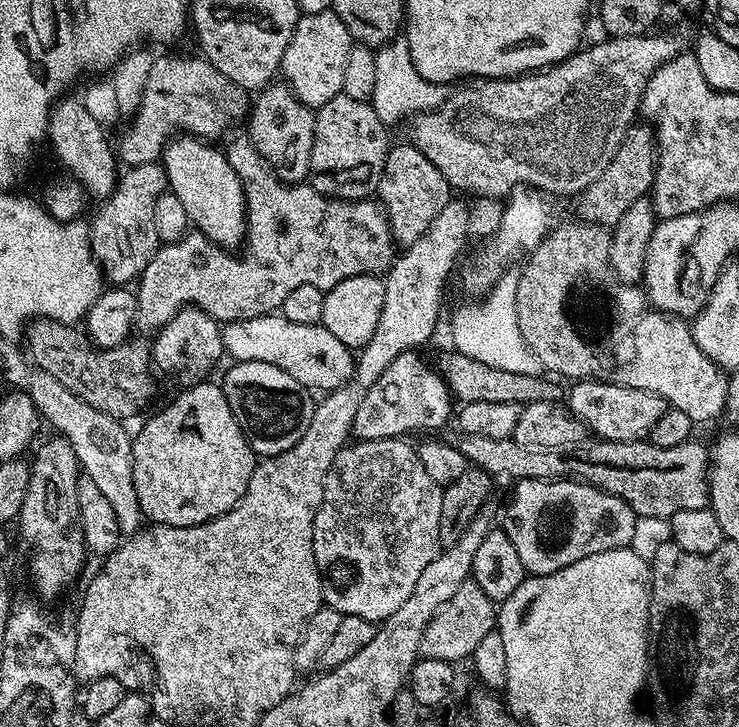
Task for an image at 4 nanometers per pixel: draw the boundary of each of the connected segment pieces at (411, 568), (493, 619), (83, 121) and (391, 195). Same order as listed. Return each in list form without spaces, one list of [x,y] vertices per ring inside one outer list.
[[[393,438],[390,440],[362,440],[349,443],[341,448],[334,458],[332,468],[324,479],[322,506],[314,518],[314,538],[312,539],[314,542],[314,558],[320,571],[320,581],[324,587],[323,603],[329,608],[338,610],[341,616],[357,616],[373,622],[382,622],[390,614],[394,614],[394,610],[398,610],[398,606],[402,606],[402,602],[406,602],[406,598],[410,598],[414,594],[414,585],[418,583],[422,570],[426,570],[426,566],[430,566],[430,562],[434,562],[442,551],[440,523],[442,522],[442,494],[444,488],[438,482],[434,482],[434,478],[430,478],[430,474],[426,474],[426,470],[423,469],[420,461],[419,451],[415,447],[411,448],[406,441],[407,439],[404,438]]]
[[[470,578],[462,582],[462,586],[458,586],[454,598],[442,605],[438,614],[434,614],[434,618],[426,626],[420,643],[420,656],[449,662],[467,661],[478,642],[482,642],[486,634],[493,632],[497,624],[497,605],[490,598],[486,598],[486,594],[482,594],[482,586],[478,586],[478,582]]]
[[[61,98],[52,105],[48,117],[47,139],[52,140],[56,156],[65,164],[67,171],[84,187],[89,197],[107,198],[115,191],[118,183],[118,156],[108,145],[105,125],[94,122],[90,110],[86,110],[83,99],[68,100]]]
[[[410,142],[389,147],[386,166],[382,170],[378,200],[385,214],[388,216],[388,225],[392,228],[392,238],[397,245],[407,246],[418,242],[426,230],[438,218],[442,206],[450,198],[450,189],[446,178],[442,178],[442,170],[426,158]]]

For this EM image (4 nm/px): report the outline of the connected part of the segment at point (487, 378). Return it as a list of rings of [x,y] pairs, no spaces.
[[[455,350],[442,353],[437,360],[434,360],[434,364],[448,384],[448,391],[461,405],[470,402],[514,402],[523,406],[543,400],[556,402],[562,396],[562,388],[560,392],[559,386],[544,380],[543,375],[531,376],[530,374],[513,374],[510,370],[498,370],[498,366],[486,366],[486,362],[466,358],[466,354]]]

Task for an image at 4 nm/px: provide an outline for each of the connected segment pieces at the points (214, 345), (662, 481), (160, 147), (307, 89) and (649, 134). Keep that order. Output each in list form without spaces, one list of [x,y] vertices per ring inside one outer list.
[[[185,306],[178,314],[174,314],[174,318],[170,318],[170,322],[159,329],[155,336],[156,341],[151,341],[150,344],[155,371],[157,373],[169,372],[170,375],[177,376],[180,380],[188,380],[184,382],[203,381],[207,377],[204,375],[219,362],[220,356],[225,355],[221,325],[199,306]]]
[[[463,434],[455,441],[456,449],[468,459],[473,468],[480,468],[493,478],[509,476],[512,482],[518,480],[579,480],[603,492],[622,498],[635,510],[637,516],[662,518],[667,520],[678,510],[698,510],[709,507],[708,469],[710,452],[703,448],[696,438],[687,440],[678,446],[654,446],[643,440],[634,442],[614,442],[613,440],[589,439],[571,448],[527,448],[518,446],[510,438],[482,438],[480,434]]]
[[[157,55],[153,59],[142,102],[131,117],[132,125],[120,136],[118,156],[125,165],[157,163],[169,141],[181,133],[216,142],[227,128],[249,115],[250,100],[244,97],[245,89],[230,82],[210,61],[196,56],[183,60],[180,56]]]
[[[331,10],[318,14],[301,15],[296,23],[290,46],[282,54],[280,72],[296,97],[313,110],[319,108],[330,98],[341,95],[346,82],[346,61],[354,47],[352,34],[346,22]]]
[[[633,124],[617,154],[603,173],[582,193],[579,193],[579,219],[585,223],[613,226],[636,200],[645,197],[652,187],[655,176],[655,135],[646,124]]]

